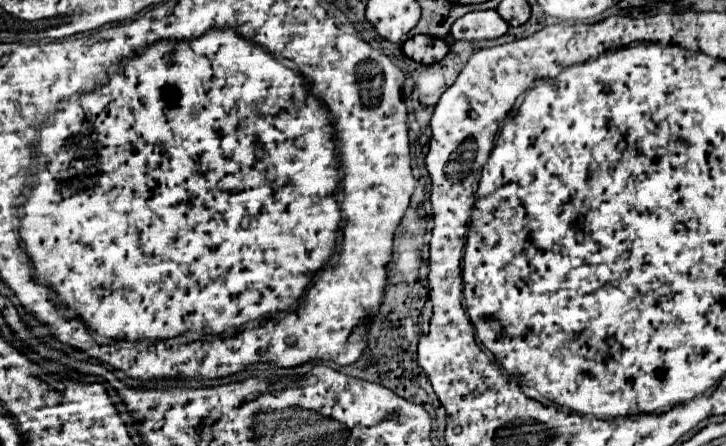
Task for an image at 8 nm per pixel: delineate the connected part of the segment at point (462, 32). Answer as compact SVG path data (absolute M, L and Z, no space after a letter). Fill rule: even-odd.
M483 10L483 12L469 12L453 22L451 40L491 40L499 38L507 32L509 24L495 12L495 10Z

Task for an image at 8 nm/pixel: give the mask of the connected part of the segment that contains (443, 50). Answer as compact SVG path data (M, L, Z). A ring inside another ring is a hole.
M413 36L407 42L401 44L401 50L407 58L419 62L419 64L433 64L439 62L441 56L445 56L449 52L449 44L433 38L433 36Z

